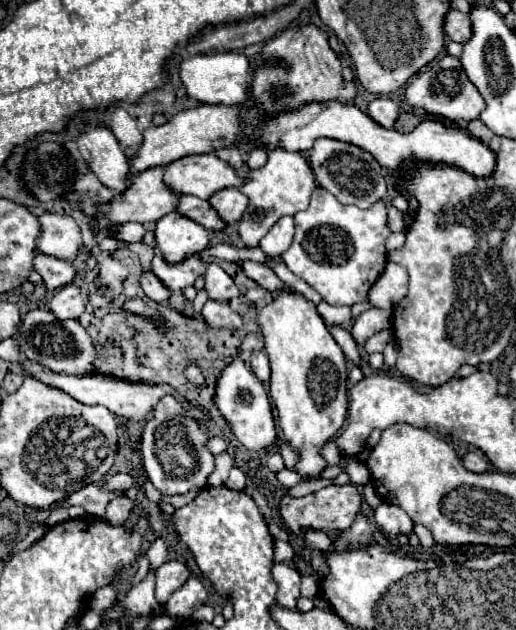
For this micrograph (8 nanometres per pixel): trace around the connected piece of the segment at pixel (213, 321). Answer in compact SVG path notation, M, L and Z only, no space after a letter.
M208 300L202 308L202 318L206 324L210 324L212 328L240 328L242 326L242 318L230 310L230 306L226 302L216 302L216 300Z

